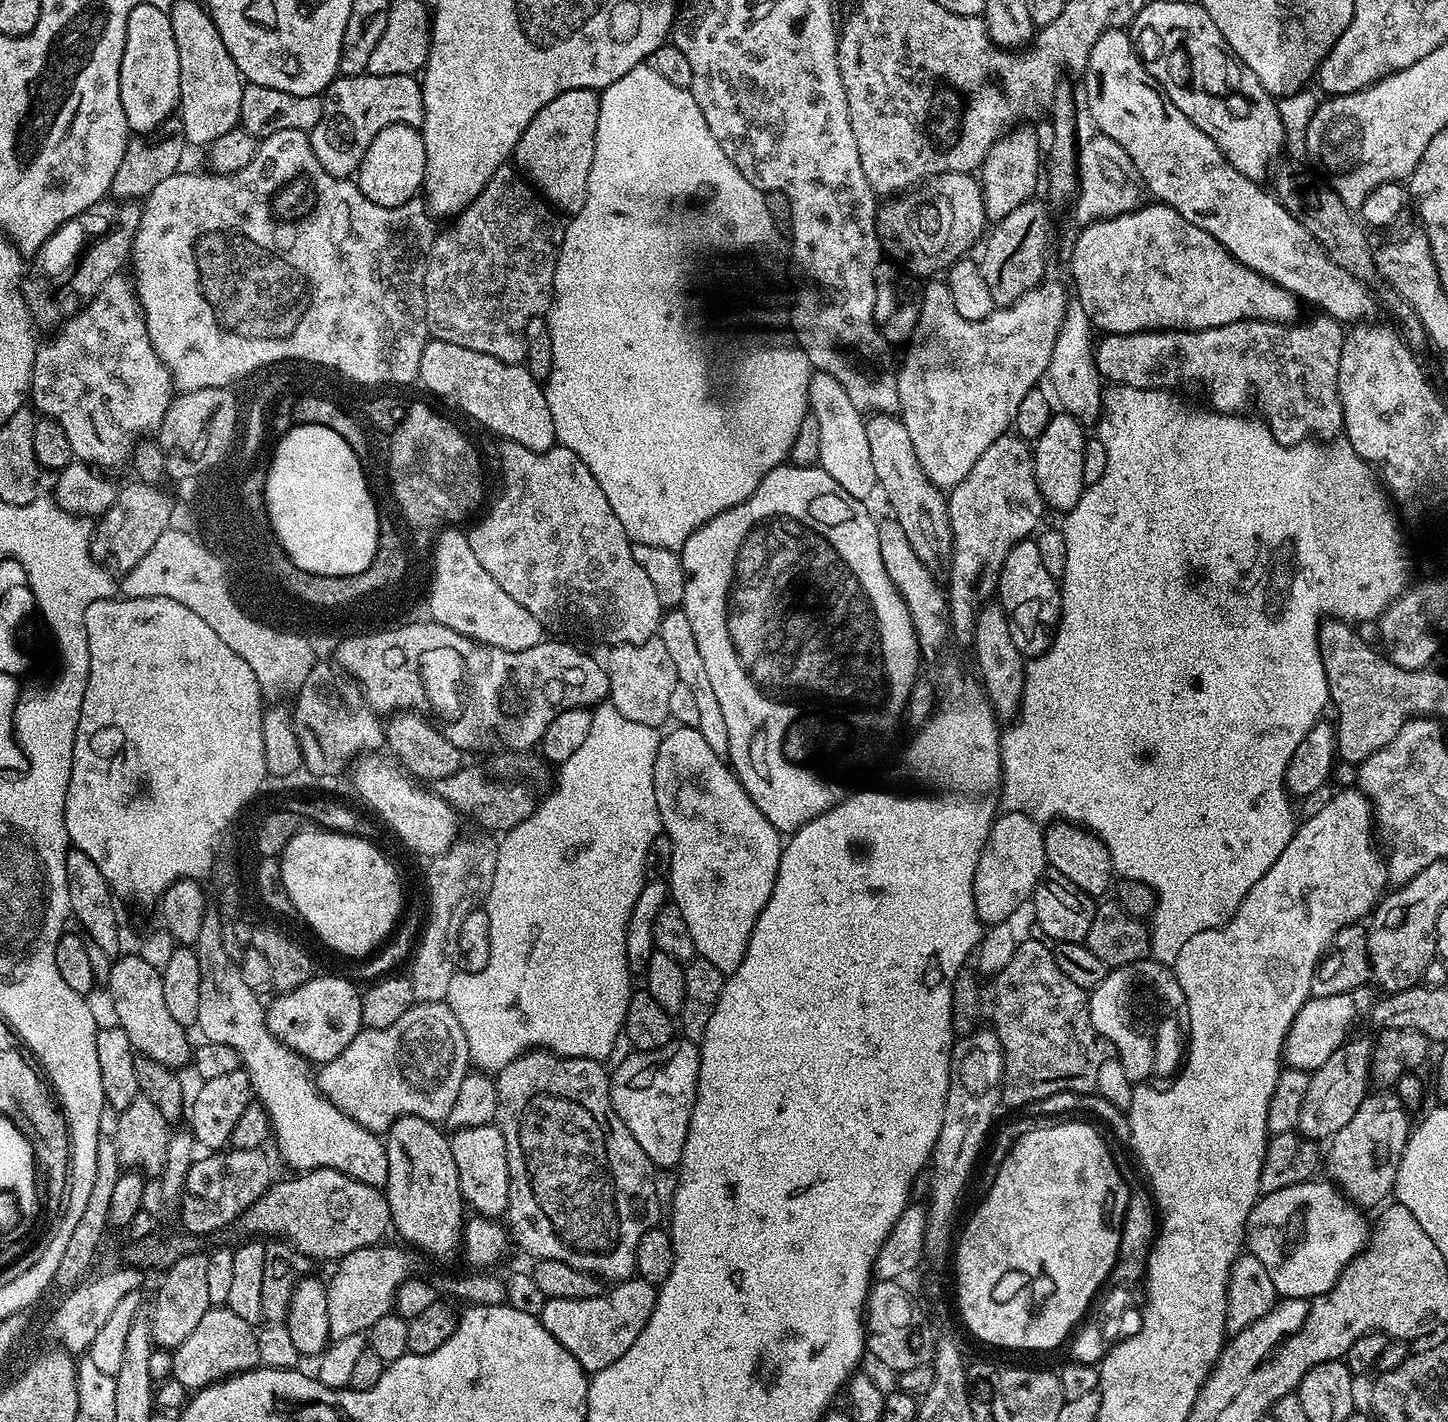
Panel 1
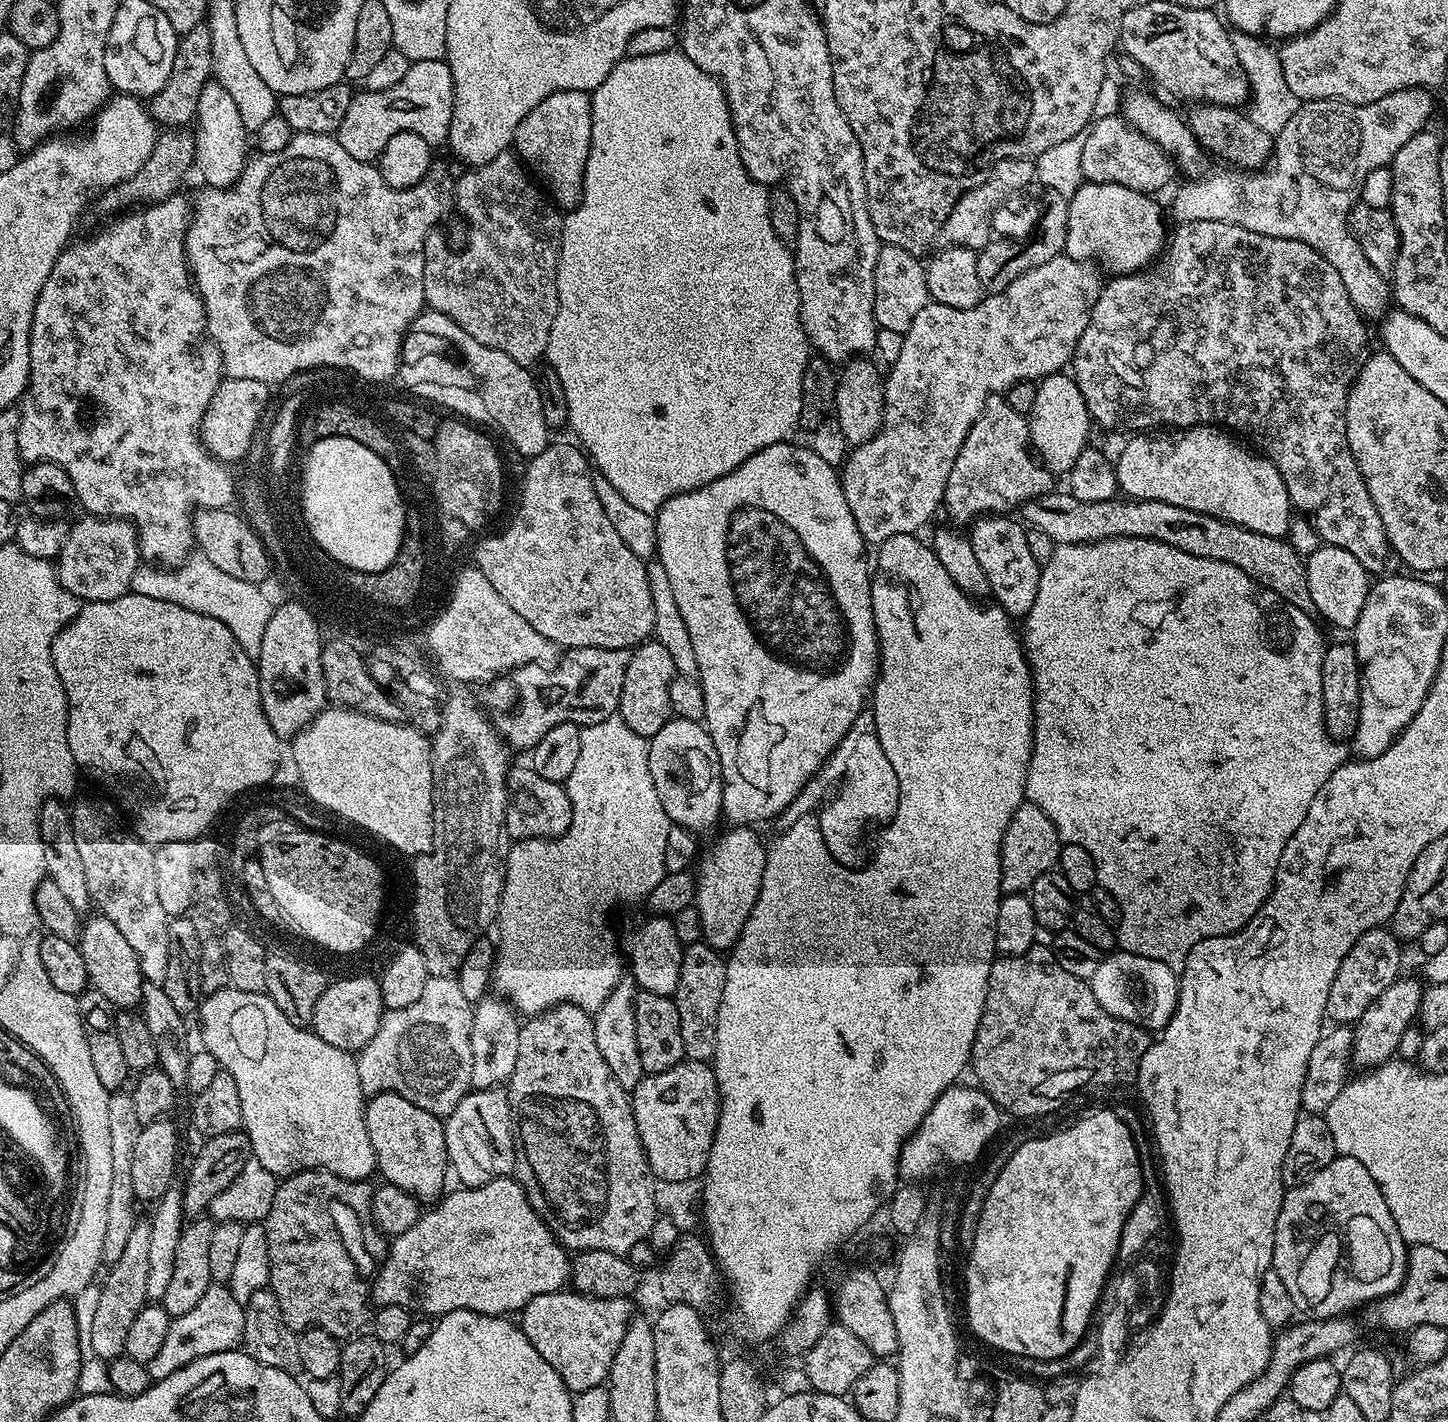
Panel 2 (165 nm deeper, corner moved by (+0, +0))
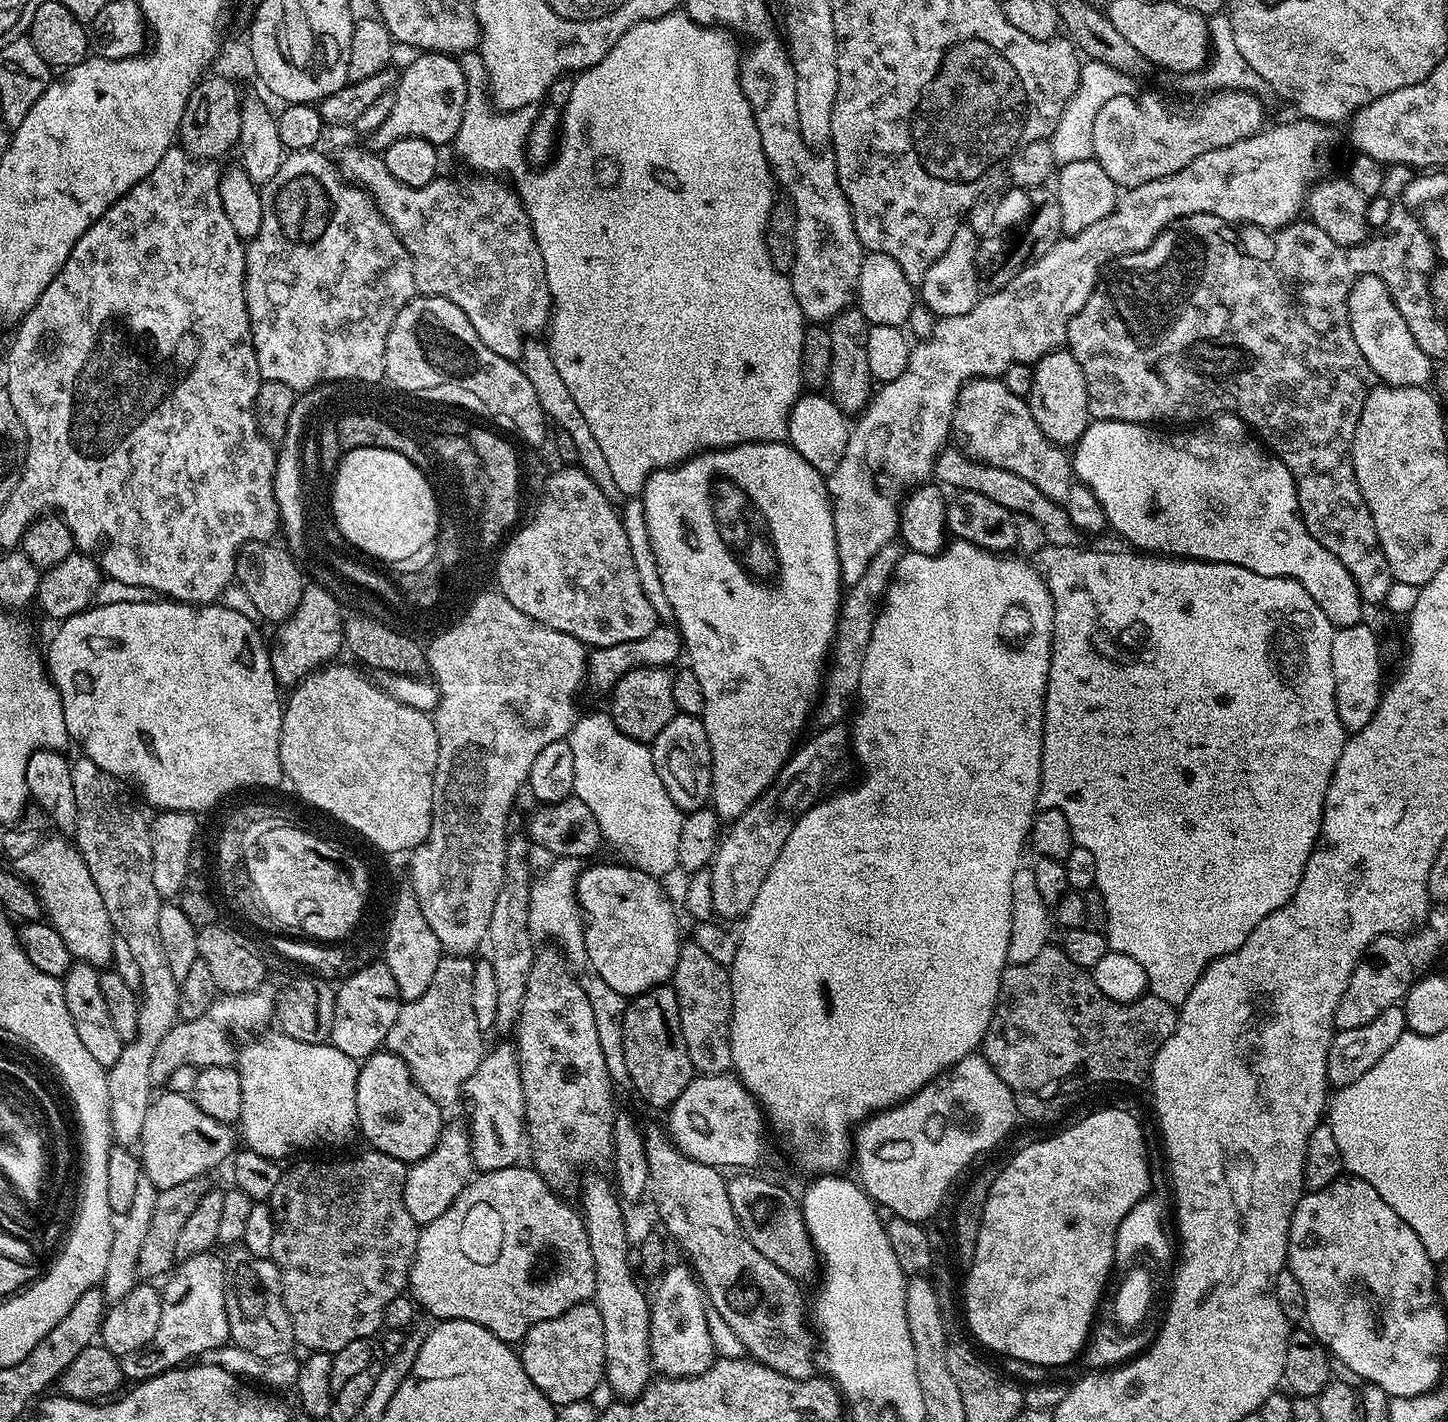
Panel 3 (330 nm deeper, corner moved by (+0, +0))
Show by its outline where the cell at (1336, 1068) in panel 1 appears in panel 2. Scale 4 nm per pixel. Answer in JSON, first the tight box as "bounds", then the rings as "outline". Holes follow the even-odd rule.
{"bounds":[1352,974,1425,1070],"outline":[[[1407,974],[1401,975],[1390,986],[1386,986],[1386,990],[1382,990],[1382,994],[1374,998],[1374,1002],[1370,1002],[1370,1010],[1366,1010],[1366,1014],[1362,1014],[1362,1018],[1356,1021],[1352,1028],[1353,1069],[1371,1070],[1397,1055],[1402,1034],[1414,1024],[1420,1014],[1425,985],[1417,980]]]}

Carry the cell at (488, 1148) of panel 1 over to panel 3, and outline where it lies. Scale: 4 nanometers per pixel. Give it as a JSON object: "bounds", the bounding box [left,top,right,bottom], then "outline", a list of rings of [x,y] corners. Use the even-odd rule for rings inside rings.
{"bounds":[462,1043,526,1172],"outline":[[[511,1043],[500,1044],[491,1052],[492,1049],[481,1059],[479,1066],[474,1070],[474,1074],[470,1074],[470,1078],[465,1082],[462,1089],[463,1099],[465,1101],[468,1099],[468,1104],[472,1107],[472,1113],[469,1114],[469,1121],[467,1120],[467,1123],[470,1125],[470,1135],[472,1138],[472,1162],[480,1172],[493,1172],[494,1170],[513,1167],[519,1161],[516,1159],[520,1156],[520,1144],[522,1148],[522,1141],[526,1136],[526,1129],[524,1127],[524,1095],[522,1094],[522,1078],[520,1077],[520,1058],[516,1055],[516,1049]]]}

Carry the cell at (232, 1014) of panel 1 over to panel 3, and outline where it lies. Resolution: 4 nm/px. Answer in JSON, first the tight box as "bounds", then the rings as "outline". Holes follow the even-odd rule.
{"bounds":[238,1030,360,1162],"outline":[[[279,1030],[272,1031],[249,1039],[252,1041],[238,1052],[242,1082],[242,1114],[238,1128],[243,1143],[245,1140],[251,1151],[266,1158],[284,1162],[287,1156],[295,1157],[300,1154],[295,1152],[303,1148],[332,1148],[346,1143],[352,1135],[355,1137],[360,1064],[342,1054],[331,1042],[298,1042],[298,1038],[285,1036]]]}

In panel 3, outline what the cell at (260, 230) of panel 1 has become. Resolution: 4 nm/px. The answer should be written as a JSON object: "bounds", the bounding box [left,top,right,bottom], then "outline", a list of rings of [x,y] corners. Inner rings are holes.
{"bounds":[244,150,417,394],"outline":[[[320,150],[306,152],[288,152],[282,166],[278,166],[278,174],[270,178],[260,188],[262,202],[262,226],[258,226],[258,234],[247,241],[244,258],[246,273],[246,295],[248,298],[248,317],[252,323],[252,345],[258,358],[258,370],[265,381],[285,383],[296,394],[304,394],[308,389],[332,380],[339,376],[380,376],[381,360],[383,360],[384,334],[387,328],[398,318],[398,310],[406,306],[413,296],[417,295],[414,282],[414,266],[406,246],[394,234],[394,230],[386,222],[386,218],[378,210],[372,197],[363,188],[347,181],[340,175],[340,169],[320,153]]]}

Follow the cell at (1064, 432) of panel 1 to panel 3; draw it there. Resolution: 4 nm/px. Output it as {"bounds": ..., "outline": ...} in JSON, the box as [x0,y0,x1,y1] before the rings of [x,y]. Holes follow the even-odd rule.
{"bounds":[1026,350,1090,446],"outline":[[[1057,350],[1048,352],[1037,360],[1032,373],[1034,386],[1030,386],[1030,394],[1026,399],[1030,414],[1034,414],[1034,422],[1038,422],[1038,430],[1042,430],[1042,434],[1046,434],[1050,442],[1061,446],[1075,446],[1090,423],[1088,391],[1082,366],[1078,366],[1071,352]]]}

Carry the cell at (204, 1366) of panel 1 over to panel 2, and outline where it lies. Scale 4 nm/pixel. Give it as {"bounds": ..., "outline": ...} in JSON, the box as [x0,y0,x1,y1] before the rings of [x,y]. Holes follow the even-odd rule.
{"bounds":[146,1282,244,1381],"outline":[[[213,1282],[202,1294],[202,1298],[194,1306],[194,1310],[181,1316],[172,1317],[170,1330],[166,1330],[166,1339],[158,1350],[156,1357],[146,1365],[149,1381],[170,1378],[174,1370],[194,1362],[198,1358],[206,1358],[210,1354],[235,1352],[244,1343],[244,1305],[234,1298],[234,1294],[223,1283]]]}

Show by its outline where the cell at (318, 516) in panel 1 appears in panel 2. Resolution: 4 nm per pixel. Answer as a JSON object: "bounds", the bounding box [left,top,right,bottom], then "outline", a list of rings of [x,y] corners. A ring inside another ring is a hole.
{"bounds":[298,435,406,572],"outline":[[[321,435],[319,439],[313,442],[312,449],[309,450],[308,457],[304,460],[304,481],[298,484],[298,490],[307,501],[308,520],[311,521],[312,530],[319,537],[322,550],[329,561],[337,560],[337,565],[356,572],[381,572],[394,562],[405,538],[406,505],[404,506],[404,496],[400,493],[401,481],[382,457],[374,454],[372,450],[367,449],[354,438]]]}

